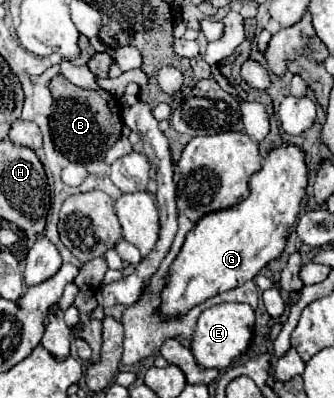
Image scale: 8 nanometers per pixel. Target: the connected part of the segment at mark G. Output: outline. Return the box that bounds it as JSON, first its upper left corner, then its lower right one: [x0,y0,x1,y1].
[161,145,305,317]

